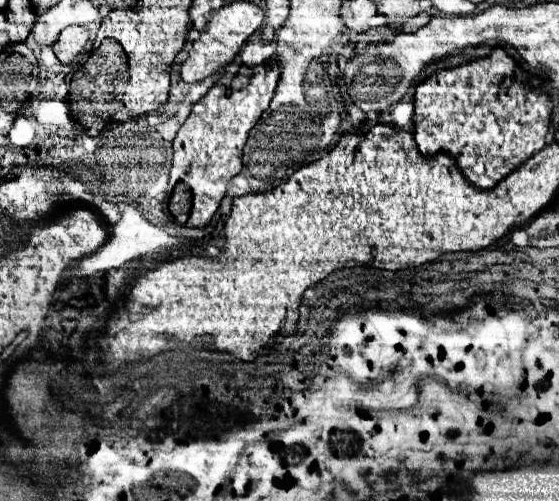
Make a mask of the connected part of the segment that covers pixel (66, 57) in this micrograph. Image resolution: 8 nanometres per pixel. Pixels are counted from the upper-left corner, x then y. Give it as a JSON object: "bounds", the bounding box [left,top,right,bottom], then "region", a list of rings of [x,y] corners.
{"bounds":[52,26,88,64],"region":[[[70,26],[66,30],[62,30],[62,36],[54,42],[52,50],[58,56],[58,60],[62,64],[70,64],[78,58],[78,54],[84,50],[88,42],[88,32],[82,26]]]}

